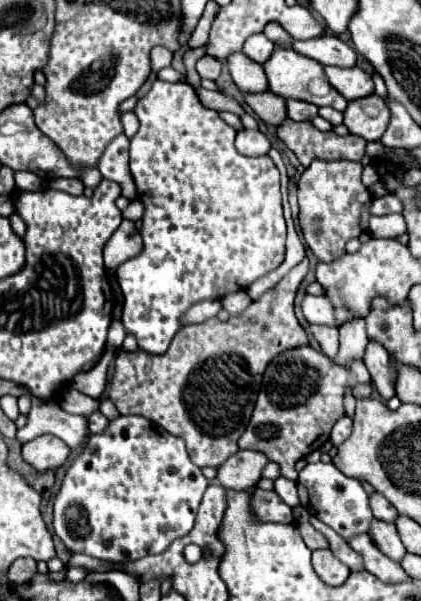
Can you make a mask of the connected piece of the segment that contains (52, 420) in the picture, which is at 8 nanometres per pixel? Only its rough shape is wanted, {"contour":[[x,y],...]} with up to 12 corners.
{"contour":[[33,397],[20,443],[43,433],[71,449],[89,439],[89,421]]}

